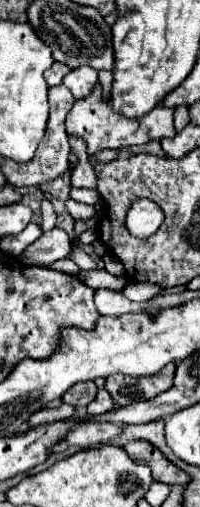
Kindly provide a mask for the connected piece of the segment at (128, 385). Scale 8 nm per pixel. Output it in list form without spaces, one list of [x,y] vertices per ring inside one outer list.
[[[167,363],[159,371],[159,375],[143,375],[143,377],[111,375],[105,381],[105,389],[109,391],[113,401],[123,407],[135,401],[153,399],[155,395],[167,391],[173,385],[173,375],[175,375],[175,363]]]

